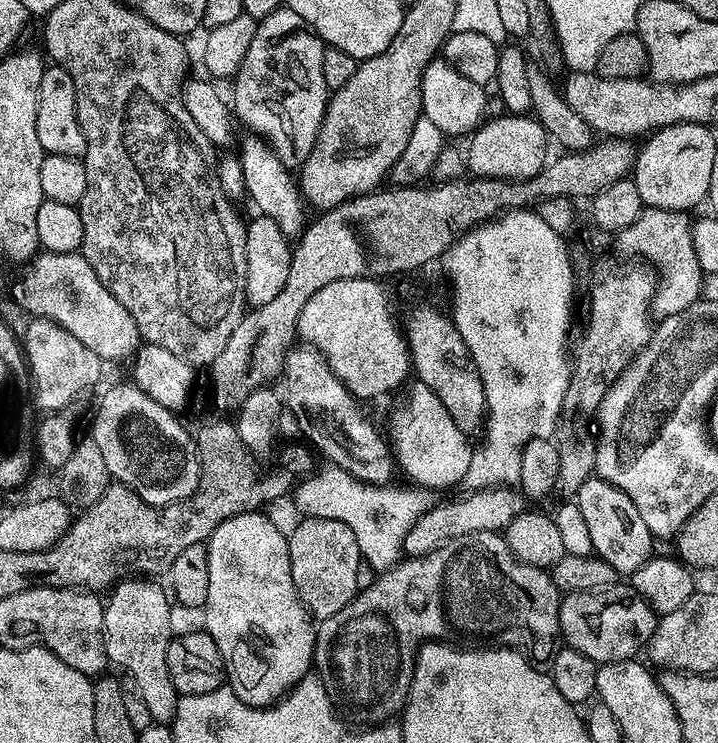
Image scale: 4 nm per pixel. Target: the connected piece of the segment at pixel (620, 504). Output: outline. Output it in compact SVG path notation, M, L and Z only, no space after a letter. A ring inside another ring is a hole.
M593 476L579 487L574 502L582 512L586 526L590 529L590 540L595 555L614 567L617 575L631 576L650 560L652 553L652 531L646 526L642 514L634 502L622 490L600 477Z

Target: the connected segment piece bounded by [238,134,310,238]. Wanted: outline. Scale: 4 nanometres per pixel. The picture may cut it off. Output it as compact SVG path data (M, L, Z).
M248 134L239 141L238 159L244 171L244 191L256 203L255 211L266 218L274 218L278 222L278 230L289 238L303 235L310 216L304 213L306 201L294 179L293 173L276 157L276 151L267 140L255 134Z

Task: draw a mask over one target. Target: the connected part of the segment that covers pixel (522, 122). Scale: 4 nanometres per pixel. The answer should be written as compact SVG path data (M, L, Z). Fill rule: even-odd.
M503 114L504 116L494 120L489 119L471 133L467 141L468 150L464 152L467 171L479 179L496 180L528 180L544 167L548 154L546 154L546 142L548 135L544 127L533 117L524 114Z

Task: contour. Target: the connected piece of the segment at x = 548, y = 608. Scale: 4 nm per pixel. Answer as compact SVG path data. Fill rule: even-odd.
M482 531L466 533L464 536L454 537L436 548L430 549L423 556L408 556L401 559L393 568L381 571L380 576L372 585L361 587L356 596L348 605L350 605L350 652L346 652L346 662L332 664L326 669L327 679L330 681L330 688L333 694L333 705L349 721L353 720L356 726L379 726L389 723L393 718L399 717L404 711L404 705L408 702L408 694L412 691L412 675L416 669L416 653L420 651L421 644L425 642L464 642L460 640L477 640L480 646L495 646L497 648L511 648L513 650L522 650L527 660L531 660L537 666L544 666L551 661L552 657L558 651L558 641L560 634L560 601L562 593L560 589L554 586L551 575L543 568L535 568L532 564L522 562L509 552L508 544L504 541L503 535L499 531Z

